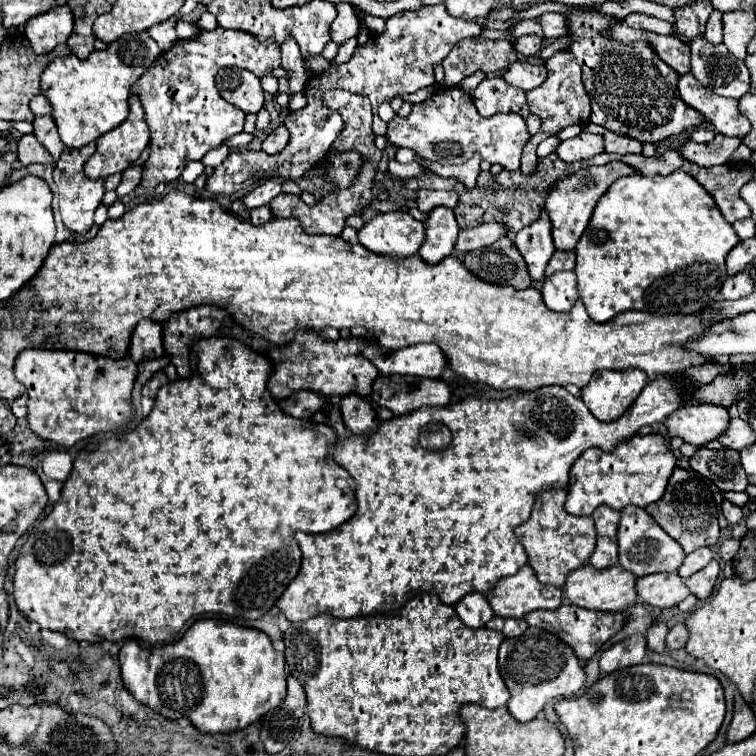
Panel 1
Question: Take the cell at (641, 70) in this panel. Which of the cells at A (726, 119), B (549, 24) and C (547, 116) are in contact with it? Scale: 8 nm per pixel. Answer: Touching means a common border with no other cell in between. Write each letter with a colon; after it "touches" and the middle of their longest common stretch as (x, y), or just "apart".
A: touches (689, 104)
B: touches (566, 24)
C: touches (582, 82)

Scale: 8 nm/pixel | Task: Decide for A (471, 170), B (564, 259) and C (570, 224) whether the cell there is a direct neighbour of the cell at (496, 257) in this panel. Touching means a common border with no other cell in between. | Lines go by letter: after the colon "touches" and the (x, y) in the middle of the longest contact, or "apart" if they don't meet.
A: apart
B: apart
C: apart

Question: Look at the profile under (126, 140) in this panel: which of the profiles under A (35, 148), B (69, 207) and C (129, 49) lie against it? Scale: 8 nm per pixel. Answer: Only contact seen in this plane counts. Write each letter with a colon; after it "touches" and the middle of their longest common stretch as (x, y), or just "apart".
A: apart
B: touches (86, 161)
C: touches (121, 122)

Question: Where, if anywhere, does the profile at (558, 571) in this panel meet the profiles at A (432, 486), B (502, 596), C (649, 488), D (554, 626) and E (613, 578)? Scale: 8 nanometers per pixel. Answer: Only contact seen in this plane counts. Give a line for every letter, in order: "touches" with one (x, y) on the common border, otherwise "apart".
A: touches (528, 518)
B: touches (539, 580)
C: touches (568, 511)
D: apart
E: touches (572, 570)

